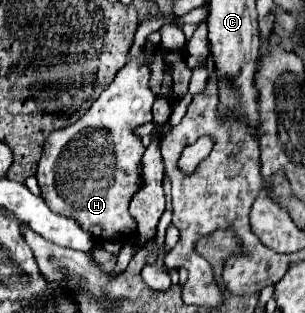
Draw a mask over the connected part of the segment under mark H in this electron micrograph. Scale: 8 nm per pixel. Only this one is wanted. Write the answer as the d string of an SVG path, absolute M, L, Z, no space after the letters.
M146 42L140 56L118 70L92 108L72 126L52 132L44 144L36 174L44 200L56 214L76 218L96 242L136 232L136 220L128 212L128 202L136 192L138 158L146 150L136 128L152 120L152 72L146 58L156 50L152 42Z

